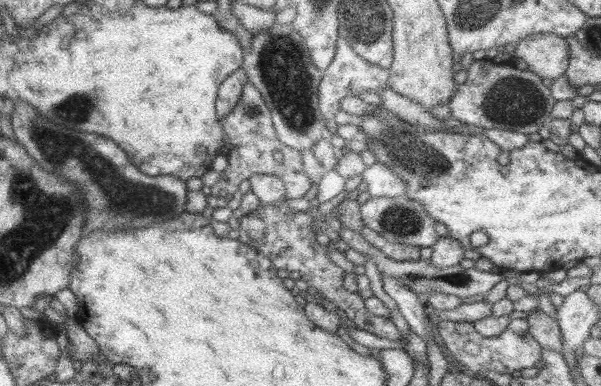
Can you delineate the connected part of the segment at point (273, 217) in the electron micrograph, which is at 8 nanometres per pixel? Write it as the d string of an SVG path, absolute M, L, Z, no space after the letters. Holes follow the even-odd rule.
M253 174L250 176L251 192L259 198L259 205L255 210L244 214L240 219L239 241L253 246L260 254L267 256L275 269L299 272L301 279L315 288L322 299L331 301L337 309L342 310L358 329L381 338L399 340L401 332L397 330L392 320L387 317L370 314L366 310L364 299L356 293L349 292L343 287L344 270L338 268L329 259L329 250L317 242L313 217L309 211L294 211L283 203L285 186L275 174ZM263 228L263 238L251 238L251 230Z

